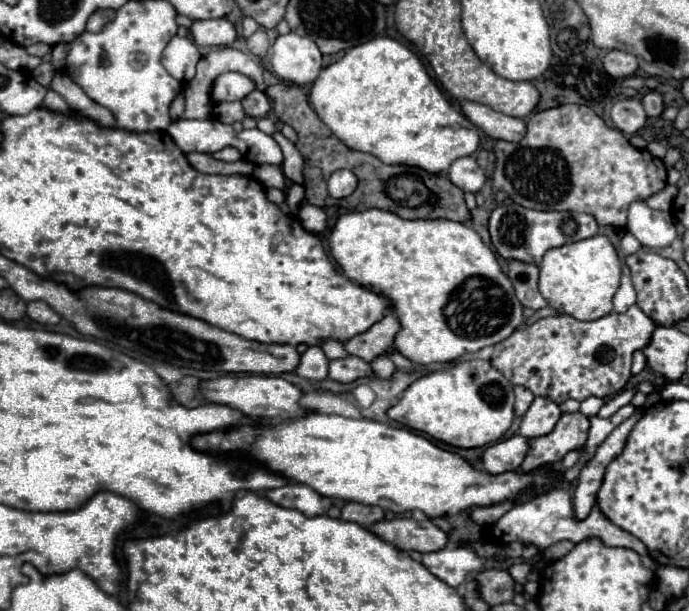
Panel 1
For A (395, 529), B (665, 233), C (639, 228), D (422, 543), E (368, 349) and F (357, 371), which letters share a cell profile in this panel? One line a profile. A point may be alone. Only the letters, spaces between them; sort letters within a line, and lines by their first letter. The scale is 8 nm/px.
A D
B C
E
F

